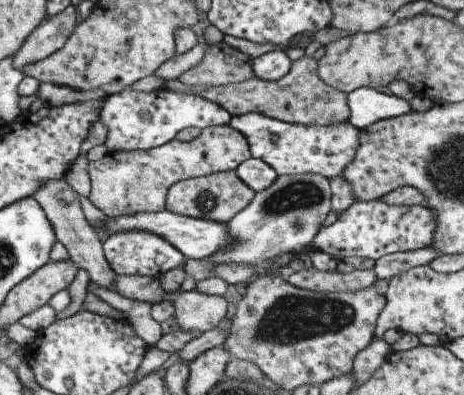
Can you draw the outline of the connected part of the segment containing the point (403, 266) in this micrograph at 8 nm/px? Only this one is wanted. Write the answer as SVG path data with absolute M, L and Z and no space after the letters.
M423 247L414 251L399 251L374 260L373 270L378 278L390 279L400 272L416 266L428 265L440 255L433 247Z

